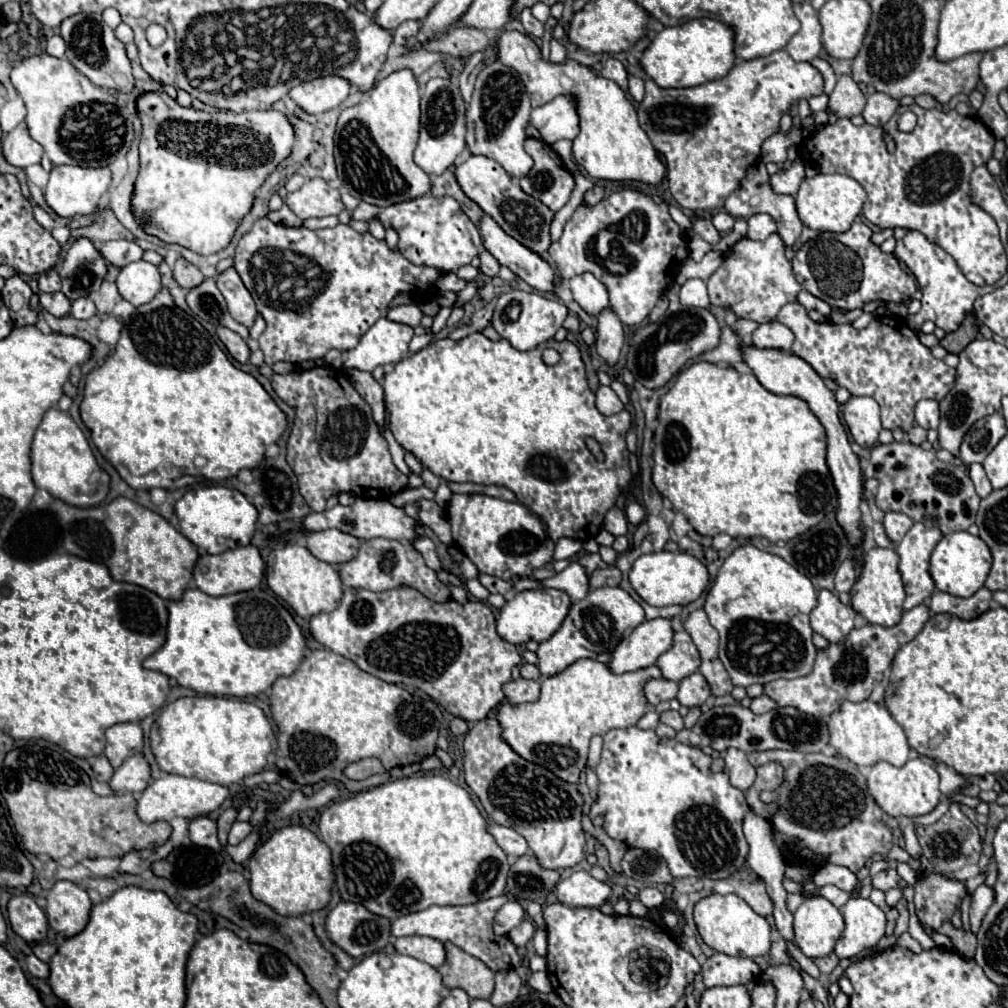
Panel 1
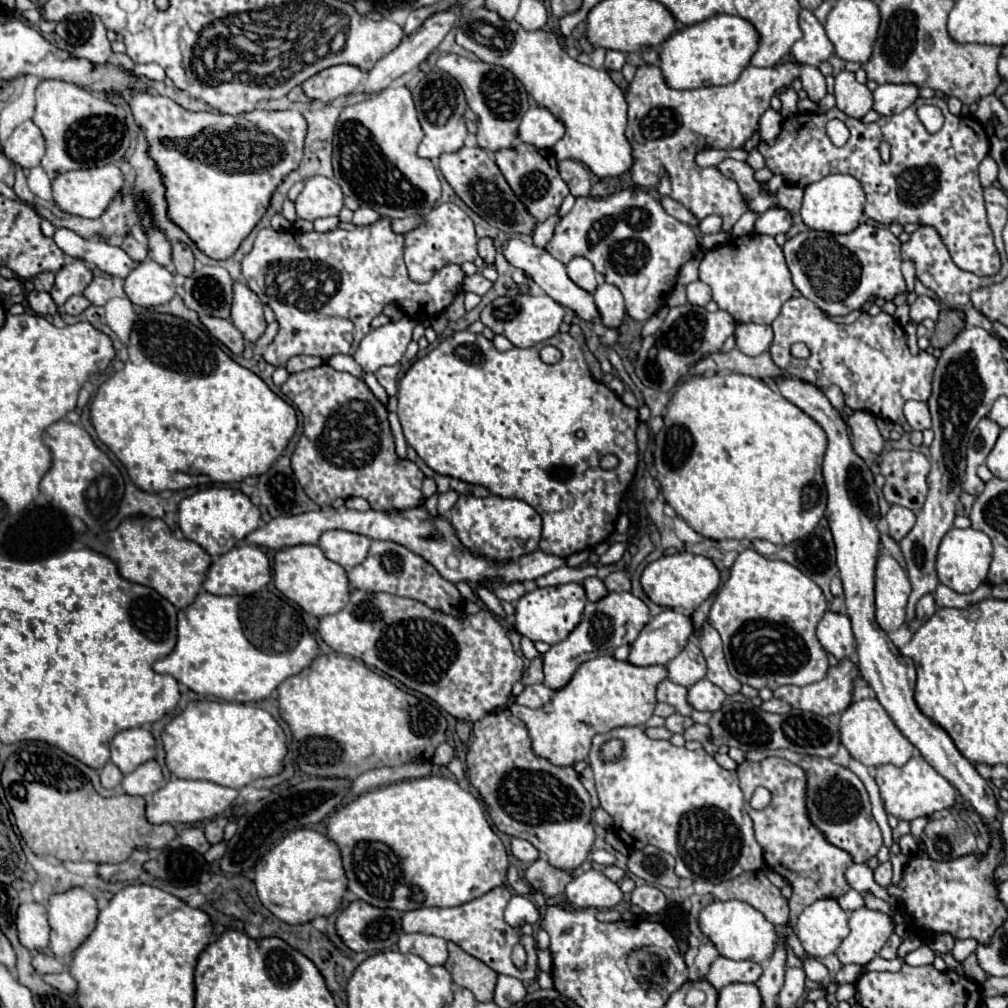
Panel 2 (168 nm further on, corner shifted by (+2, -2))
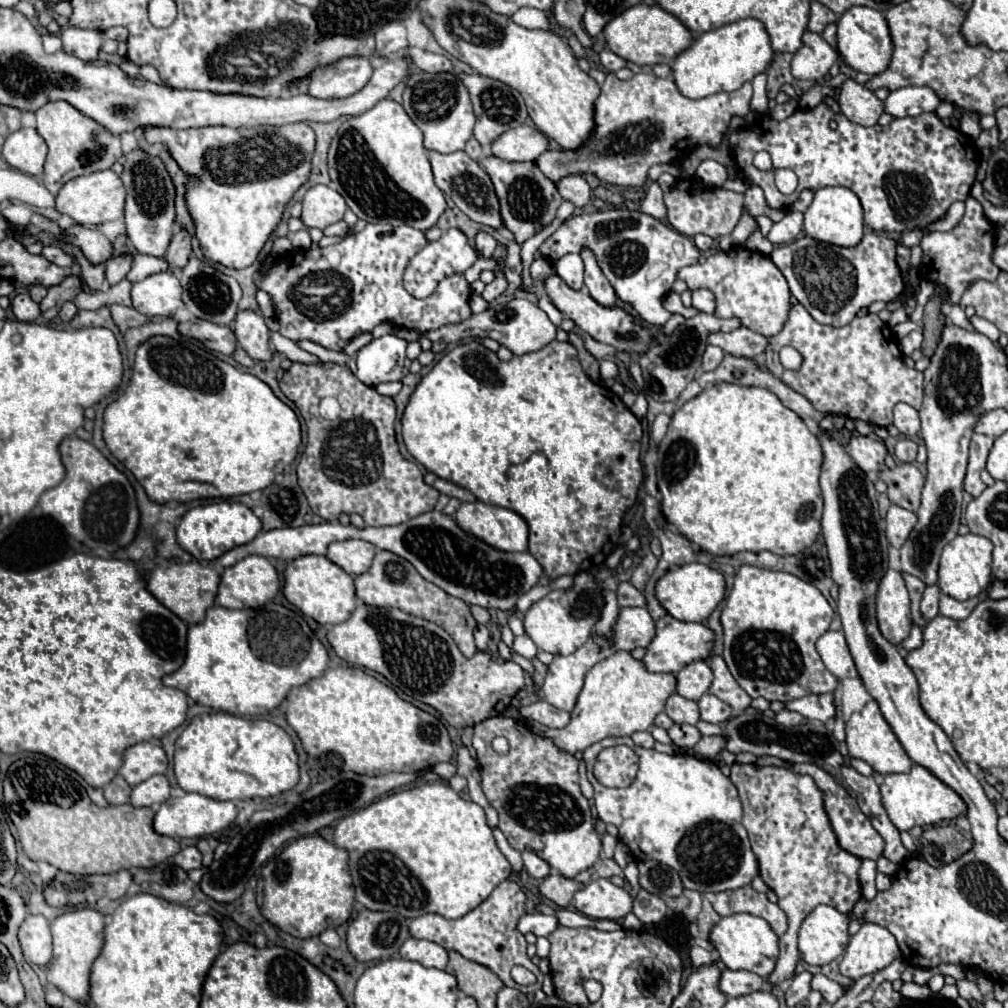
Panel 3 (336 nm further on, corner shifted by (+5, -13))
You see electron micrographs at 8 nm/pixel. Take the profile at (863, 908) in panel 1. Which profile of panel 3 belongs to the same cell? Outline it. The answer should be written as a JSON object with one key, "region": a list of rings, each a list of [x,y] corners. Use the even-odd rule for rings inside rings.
{"region":[[[864,922],[858,934],[850,938],[840,962],[840,972],[852,980],[858,980],[866,974],[884,970],[896,958],[900,958],[896,938],[886,928]]]}

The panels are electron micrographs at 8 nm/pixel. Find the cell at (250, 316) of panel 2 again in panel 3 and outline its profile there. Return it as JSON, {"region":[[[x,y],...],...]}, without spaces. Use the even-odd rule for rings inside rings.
{"region":[[[244,310],[236,316],[236,340],[246,350],[252,360],[270,360],[274,352],[270,350],[270,330],[258,312]]]}

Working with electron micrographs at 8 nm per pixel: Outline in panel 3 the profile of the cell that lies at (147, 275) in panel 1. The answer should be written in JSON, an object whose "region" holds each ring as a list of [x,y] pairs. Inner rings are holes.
{"region":[[[172,272],[152,274],[134,284],[132,302],[146,316],[170,316],[178,308],[184,308],[182,286]]]}

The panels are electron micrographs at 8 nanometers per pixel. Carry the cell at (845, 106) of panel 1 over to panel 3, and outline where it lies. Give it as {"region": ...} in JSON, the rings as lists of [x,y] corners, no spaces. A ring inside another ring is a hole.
{"region":[[[846,80],[842,84],[838,104],[842,108],[842,114],[860,126],[874,126],[884,112],[882,100],[878,100],[872,90],[858,84],[856,80]]]}

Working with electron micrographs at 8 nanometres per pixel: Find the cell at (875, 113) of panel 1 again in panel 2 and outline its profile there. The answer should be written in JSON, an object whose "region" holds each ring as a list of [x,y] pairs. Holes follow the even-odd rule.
{"region":[[[879,85],[873,91],[873,109],[879,115],[895,115],[905,111],[913,101],[917,99],[917,87],[915,85]]]}

